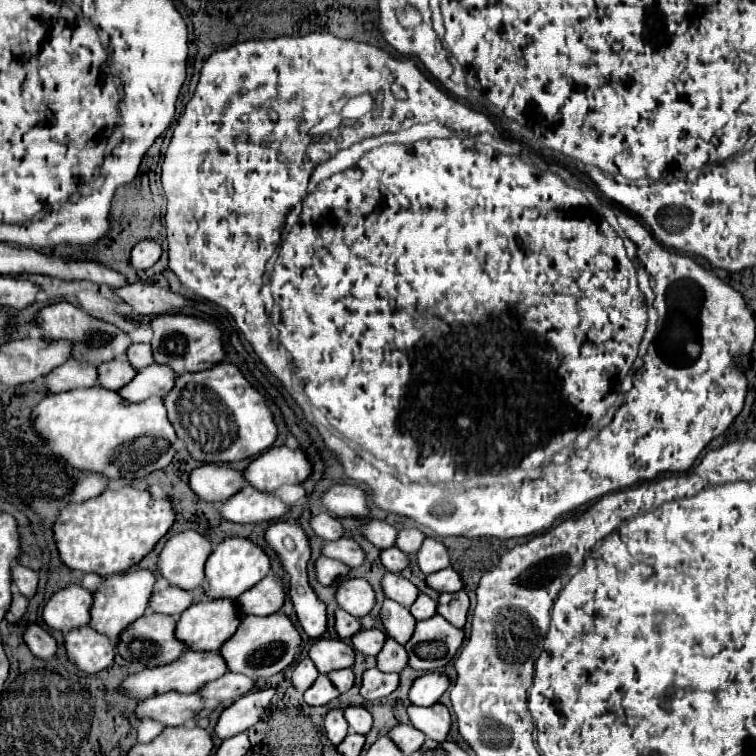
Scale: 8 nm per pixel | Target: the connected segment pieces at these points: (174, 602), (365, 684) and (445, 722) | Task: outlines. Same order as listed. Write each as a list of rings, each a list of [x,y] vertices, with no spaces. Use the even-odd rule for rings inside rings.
[[[168,586],[164,590],[154,590],[148,602],[148,610],[168,616],[180,616],[188,606],[192,606],[190,592],[184,592],[174,586]]]
[[[370,668],[362,674],[360,696],[364,700],[378,700],[392,694],[398,686],[398,674],[384,674],[378,668]]]
[[[434,704],[434,706],[428,706],[428,708],[422,708],[422,706],[410,706],[408,708],[408,718],[410,718],[410,724],[424,732],[426,738],[430,740],[446,740],[446,734],[450,730],[450,712],[444,704]]]

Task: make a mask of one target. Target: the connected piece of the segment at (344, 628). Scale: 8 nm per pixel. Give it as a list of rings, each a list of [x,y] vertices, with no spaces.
[[[338,608],[338,610],[334,612],[334,616],[336,616],[334,630],[336,630],[336,634],[338,634],[342,640],[352,638],[352,634],[356,634],[356,630],[360,630],[360,620],[358,620],[358,618],[352,618],[348,612],[344,612],[344,610]]]

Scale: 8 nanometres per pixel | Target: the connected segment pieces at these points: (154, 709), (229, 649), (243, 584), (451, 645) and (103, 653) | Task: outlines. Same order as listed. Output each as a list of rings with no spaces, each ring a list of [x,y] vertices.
[[[162,694],[156,698],[148,698],[140,702],[134,710],[136,718],[150,718],[160,722],[162,726],[184,726],[188,724],[200,710],[204,702],[200,694]]]
[[[276,612],[276,614],[270,614],[268,618],[244,618],[236,634],[220,648],[220,656],[224,658],[226,668],[230,672],[244,674],[252,680],[270,678],[292,664],[300,642],[302,638],[294,628],[294,624],[290,622],[290,618],[282,612]]]
[[[226,538],[212,550],[212,554],[206,560],[204,594],[210,600],[222,600],[222,598],[236,600],[240,594],[258,584],[268,574],[268,570],[270,570],[270,558],[266,556],[264,550],[260,550],[246,538]]]
[[[434,614],[428,620],[416,622],[412,638],[404,644],[408,652],[408,666],[416,670],[438,670],[446,666],[464,640],[464,632]]]
[[[82,626],[82,630],[70,630],[64,634],[64,648],[68,654],[68,660],[82,672],[86,674],[96,674],[104,668],[108,668],[114,662],[114,646],[104,638],[102,634],[96,634],[96,630]]]

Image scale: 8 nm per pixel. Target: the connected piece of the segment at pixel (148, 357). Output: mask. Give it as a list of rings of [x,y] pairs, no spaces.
[[[132,344],[126,350],[126,360],[134,370],[142,370],[152,364],[152,348],[148,344]]]

